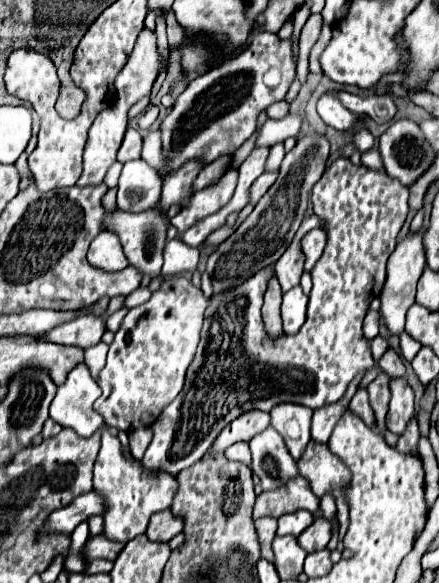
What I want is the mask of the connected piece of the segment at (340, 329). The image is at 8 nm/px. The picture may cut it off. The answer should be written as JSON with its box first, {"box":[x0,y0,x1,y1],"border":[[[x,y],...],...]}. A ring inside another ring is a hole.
{"box":[141,158,409,474],"border":[[[339,158],[325,170],[321,180],[313,186],[313,210],[317,216],[327,220],[327,246],[323,256],[311,270],[313,290],[309,294],[309,314],[305,324],[297,334],[283,336],[279,340],[271,340],[265,334],[261,308],[267,284],[275,276],[275,264],[261,268],[255,276],[251,276],[247,282],[239,284],[231,292],[215,296],[209,302],[205,324],[201,330],[201,342],[195,360],[187,370],[185,386],[151,426],[153,440],[141,460],[147,470],[165,468],[167,472],[177,474],[183,468],[189,468],[191,464],[201,460],[221,428],[229,424],[235,416],[253,408],[269,412],[279,402],[293,402],[309,408],[333,404],[347,392],[349,382],[357,374],[375,368],[371,350],[363,348],[369,346],[369,342],[363,336],[361,322],[367,314],[371,296],[375,298],[385,284],[385,264],[395,250],[397,234],[409,212],[407,198],[409,188],[403,186],[399,180],[389,178],[385,172],[379,170],[355,166],[349,158]]]}

